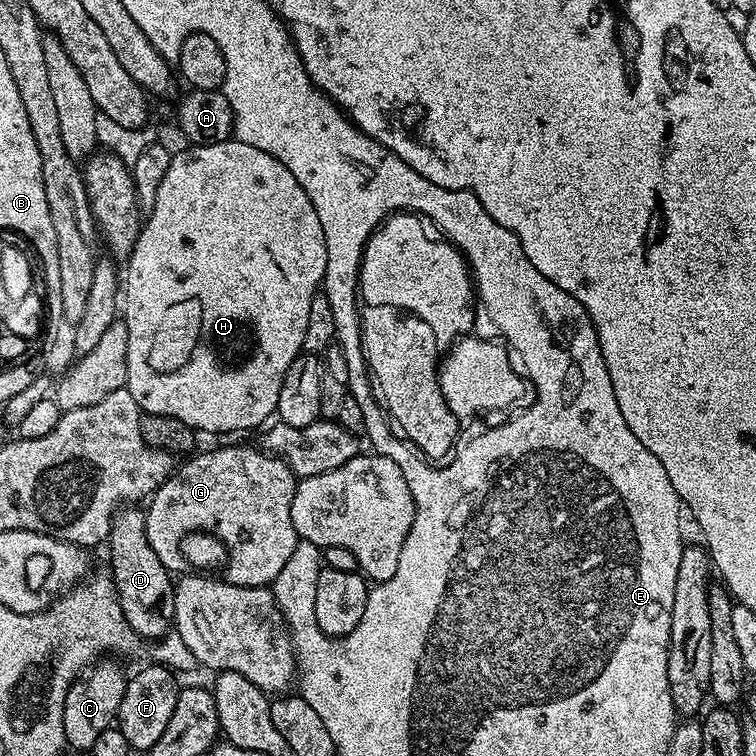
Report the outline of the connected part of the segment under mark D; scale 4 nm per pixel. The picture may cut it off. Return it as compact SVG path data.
M128 506L125 510L117 511L112 518L112 529L106 541L106 549L108 548L108 560L112 563L112 572L110 571L110 579L116 586L116 596L120 600L120 605L124 611L124 617L132 631L136 633L137 637L144 638L144 636L156 636L160 638L169 631L170 620L164 617L164 612L160 609L160 603L164 599L169 599L170 589L173 587L174 580L170 575L166 566L162 566L161 559L158 554L154 554L154 546L150 546L150 542L146 538L146 522L144 521L144 512L138 510L135 512L135 507Z

